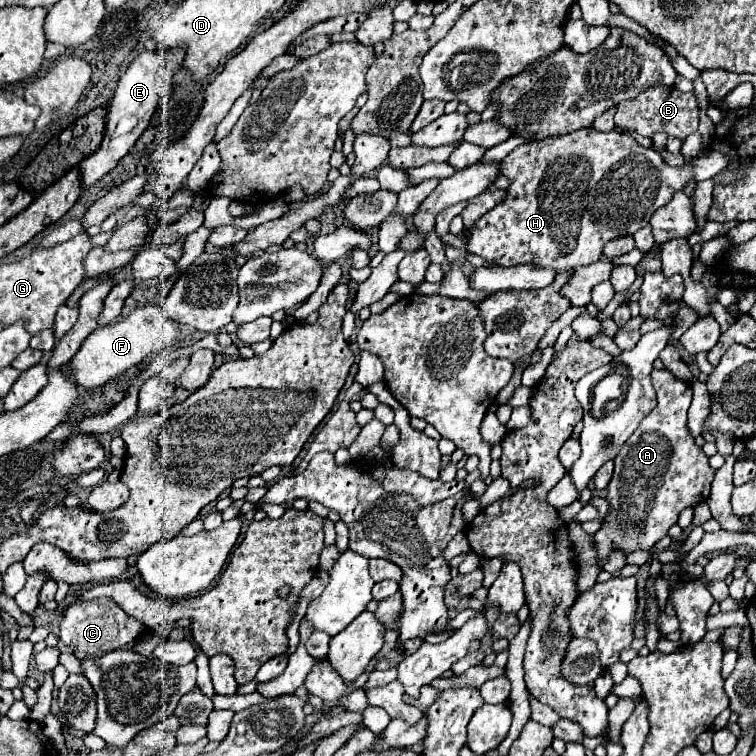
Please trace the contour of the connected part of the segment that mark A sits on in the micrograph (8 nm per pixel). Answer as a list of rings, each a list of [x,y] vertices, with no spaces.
[[[655,369],[651,381],[657,405],[615,457],[613,479],[607,487],[611,511],[603,519],[601,531],[593,537],[601,563],[607,561],[607,555],[613,549],[625,553],[651,551],[653,545],[667,535],[667,529],[677,523],[677,517],[685,507],[699,505],[709,497],[715,471],[709,467],[705,453],[695,445],[687,429],[687,409],[693,395],[691,385],[675,379],[667,369]]]

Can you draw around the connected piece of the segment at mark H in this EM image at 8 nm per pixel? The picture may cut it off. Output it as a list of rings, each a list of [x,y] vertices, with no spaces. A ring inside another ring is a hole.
[[[587,127],[561,137],[537,139],[503,159],[503,173],[513,181],[507,199],[477,221],[467,251],[501,267],[531,263],[565,271],[591,265],[601,259],[607,241],[633,235],[649,225],[651,215],[689,181],[711,179],[725,167],[727,157],[715,151],[697,155],[683,167],[669,167],[657,151],[641,147],[617,129],[601,133]],[[623,159],[625,173],[619,173]]]

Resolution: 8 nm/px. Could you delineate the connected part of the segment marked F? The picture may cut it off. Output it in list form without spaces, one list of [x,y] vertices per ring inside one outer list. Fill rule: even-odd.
[[[155,305],[139,307],[127,319],[95,329],[83,341],[77,355],[65,367],[61,367],[61,371],[87,391],[103,387],[117,375],[125,373],[127,369],[135,367],[137,363],[141,363],[143,359],[171,347],[173,341],[177,339],[175,327],[177,327],[175,321],[169,321],[169,317],[165,317],[165,311],[161,307],[155,307]]]

